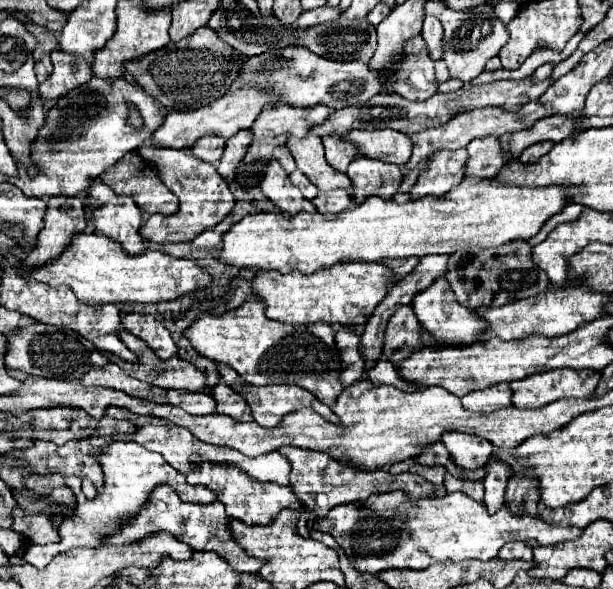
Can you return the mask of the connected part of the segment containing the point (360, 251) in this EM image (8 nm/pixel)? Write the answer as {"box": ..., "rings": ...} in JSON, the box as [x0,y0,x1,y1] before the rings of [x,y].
{"box":[218,180,574,274],"rings":[[[466,180],[460,182],[458,186],[454,186],[448,194],[444,196],[424,196],[424,198],[418,198],[418,200],[412,200],[412,202],[406,202],[406,204],[396,204],[394,200],[384,200],[384,198],[368,198],[366,202],[358,204],[358,206],[350,206],[348,210],[344,212],[338,212],[338,214],[308,214],[308,212],[302,212],[302,214],[296,214],[292,218],[280,214],[280,212],[262,212],[262,214],[254,214],[254,216],[246,216],[242,218],[240,222],[236,222],[224,236],[222,236],[222,252],[218,254],[218,258],[226,264],[234,264],[234,266],[252,266],[252,268],[258,268],[258,270],[278,270],[278,272],[304,272],[304,274],[310,274],[310,272],[318,272],[318,270],[326,270],[330,266],[334,266],[336,262],[378,262],[378,260],[384,260],[384,258],[408,258],[408,256],[428,256],[428,254],[454,254],[454,252],[460,252],[468,246],[480,246],[480,248],[492,248],[492,246],[502,246],[502,244],[508,244],[512,240],[530,240],[532,236],[536,236],[542,228],[542,224],[552,218],[554,214],[562,212],[566,208],[566,204],[570,202],[570,196],[568,196],[568,190],[574,188],[570,184],[552,184],[552,186],[512,186],[512,184],[502,184],[498,180],[482,180],[482,182],[472,182],[468,184]]]}

